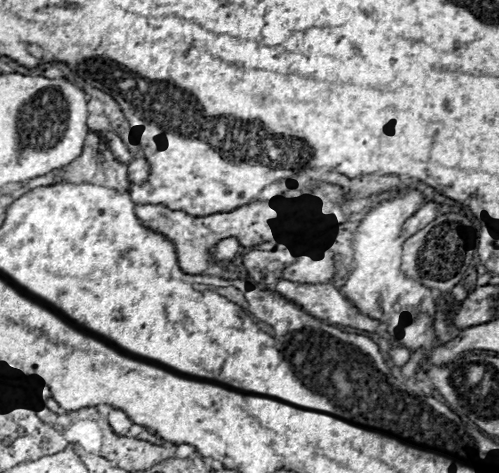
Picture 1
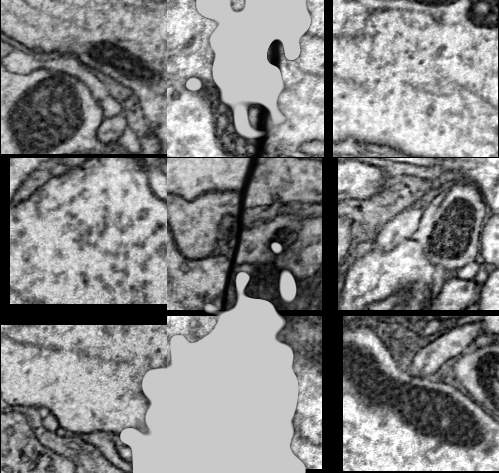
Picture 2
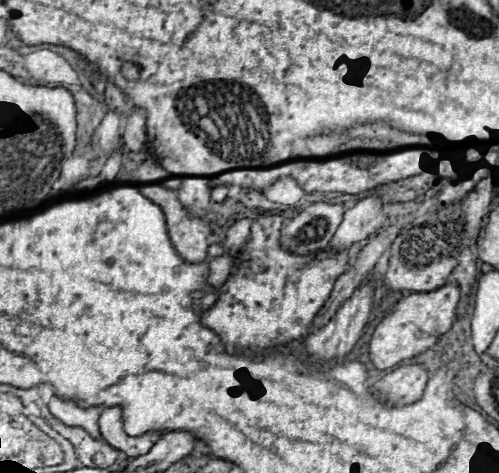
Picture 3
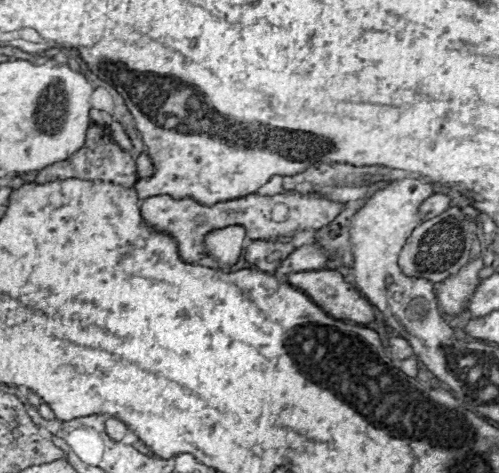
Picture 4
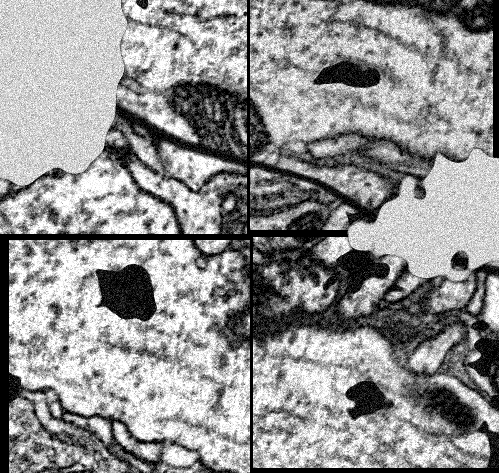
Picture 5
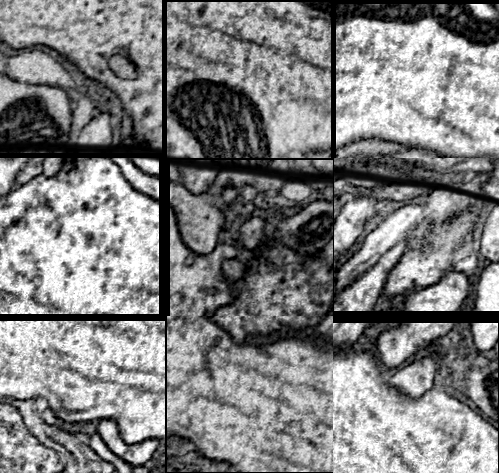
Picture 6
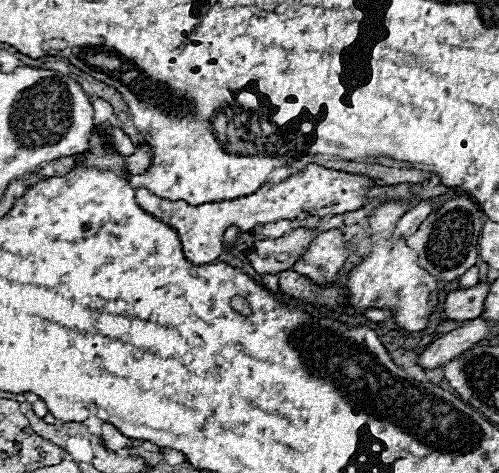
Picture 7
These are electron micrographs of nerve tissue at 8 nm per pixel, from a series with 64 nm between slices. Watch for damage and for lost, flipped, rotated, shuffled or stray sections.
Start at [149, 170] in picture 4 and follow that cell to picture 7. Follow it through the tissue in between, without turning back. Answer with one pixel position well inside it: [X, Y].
[138, 164]

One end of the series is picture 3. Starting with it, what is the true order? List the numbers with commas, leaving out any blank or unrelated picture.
3, 6, 5, 2, 7, 1, 4

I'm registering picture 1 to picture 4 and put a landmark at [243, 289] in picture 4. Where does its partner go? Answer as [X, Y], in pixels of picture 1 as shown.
[239, 298]

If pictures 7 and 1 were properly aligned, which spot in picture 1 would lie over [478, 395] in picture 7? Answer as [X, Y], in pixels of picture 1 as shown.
[473, 407]

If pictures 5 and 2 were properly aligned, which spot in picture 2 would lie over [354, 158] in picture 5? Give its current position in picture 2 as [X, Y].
[351, 152]

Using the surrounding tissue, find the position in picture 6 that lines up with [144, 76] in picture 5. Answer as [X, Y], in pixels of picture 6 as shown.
[147, 69]

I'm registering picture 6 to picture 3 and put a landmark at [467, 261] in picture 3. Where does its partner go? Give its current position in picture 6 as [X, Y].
[471, 257]

